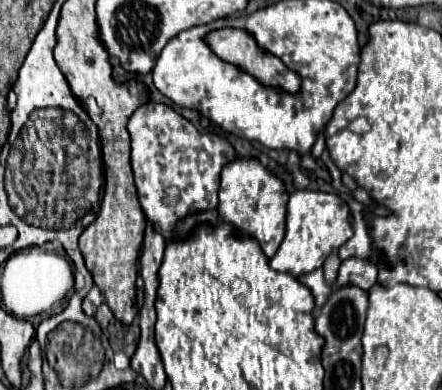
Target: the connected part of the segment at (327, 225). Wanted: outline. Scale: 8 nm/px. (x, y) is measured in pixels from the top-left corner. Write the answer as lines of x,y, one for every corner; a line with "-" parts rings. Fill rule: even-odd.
311,190
293,192
287,202
285,222
287,222
285,238
277,254
269,260
269,266
275,272
285,272
295,278
321,268
325,258
353,236
353,228
349,222
349,208
337,194
311,192

